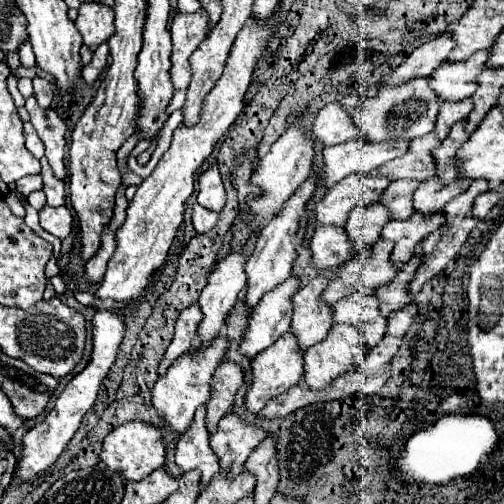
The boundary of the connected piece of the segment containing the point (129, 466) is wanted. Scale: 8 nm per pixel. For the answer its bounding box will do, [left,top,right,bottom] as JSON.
[102,422,166,480]

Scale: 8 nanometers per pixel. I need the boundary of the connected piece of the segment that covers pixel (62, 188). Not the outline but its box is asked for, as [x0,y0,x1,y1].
[40,158,66,206]

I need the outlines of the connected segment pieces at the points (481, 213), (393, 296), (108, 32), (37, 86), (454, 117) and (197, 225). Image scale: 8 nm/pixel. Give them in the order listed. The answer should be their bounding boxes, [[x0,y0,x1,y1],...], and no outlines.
[[474,190,500,218],[374,256,422,316],[76,4,114,52],[34,78,54,108],[434,98,472,140],[192,204,218,234]]

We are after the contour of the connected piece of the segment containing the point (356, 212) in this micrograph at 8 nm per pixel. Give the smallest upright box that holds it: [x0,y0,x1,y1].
[346,202,390,248]

